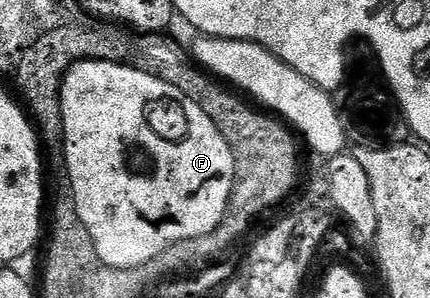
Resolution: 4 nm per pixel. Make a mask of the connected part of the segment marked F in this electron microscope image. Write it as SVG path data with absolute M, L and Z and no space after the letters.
M88 58L71 62L62 76L59 93L59 109L62 122L62 154L65 170L70 179L71 196L74 198L76 213L82 224L92 237L92 245L96 253L110 267L125 267L127 269L142 269L152 261L161 250L167 249L173 242L185 238L200 237L212 233L219 221L224 217L229 205L230 193L234 183L234 153L233 149L221 136L220 130L212 123L211 118L204 113L192 97L180 93L175 85L168 85L158 75L149 75L136 67L126 71L126 67L110 67L110 63L91 63Z

